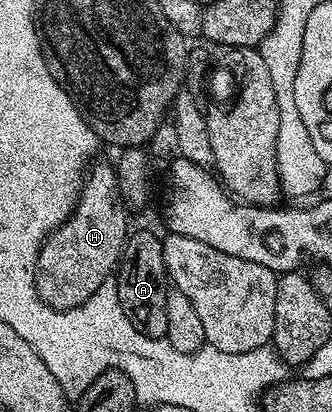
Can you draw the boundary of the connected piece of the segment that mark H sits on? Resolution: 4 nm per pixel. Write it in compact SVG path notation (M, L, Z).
M112 165L95 166L86 173L82 181L81 196L77 200L73 213L64 224L57 227L46 238L37 257L37 271L33 274L33 283L37 285L37 295L46 307L51 309L79 308L116 271L117 263L121 261L121 252L125 249L127 237L125 212L127 213L127 210L119 201L117 171Z

